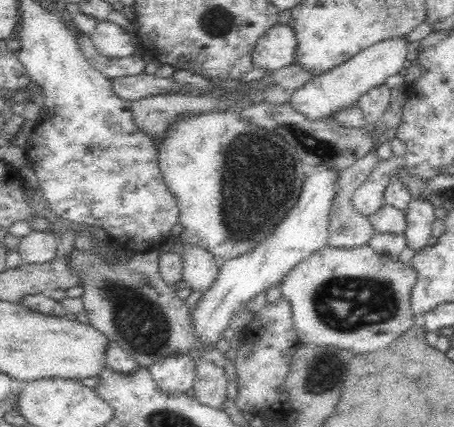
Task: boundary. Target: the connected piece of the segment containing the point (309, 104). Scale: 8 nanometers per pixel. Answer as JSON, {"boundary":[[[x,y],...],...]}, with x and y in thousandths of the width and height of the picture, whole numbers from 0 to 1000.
{"boundary":[[[859,87],[841,91],[797,115],[793,124],[775,129],[749,152],[705,169],[687,190],[652,213],[637,215],[639,239],[650,260],[670,265],[681,279],[729,279],[731,265],[753,255],[758,246],[778,244],[819,201],[844,197],[861,176],[877,173],[901,126],[899,91],[890,87]]]}

